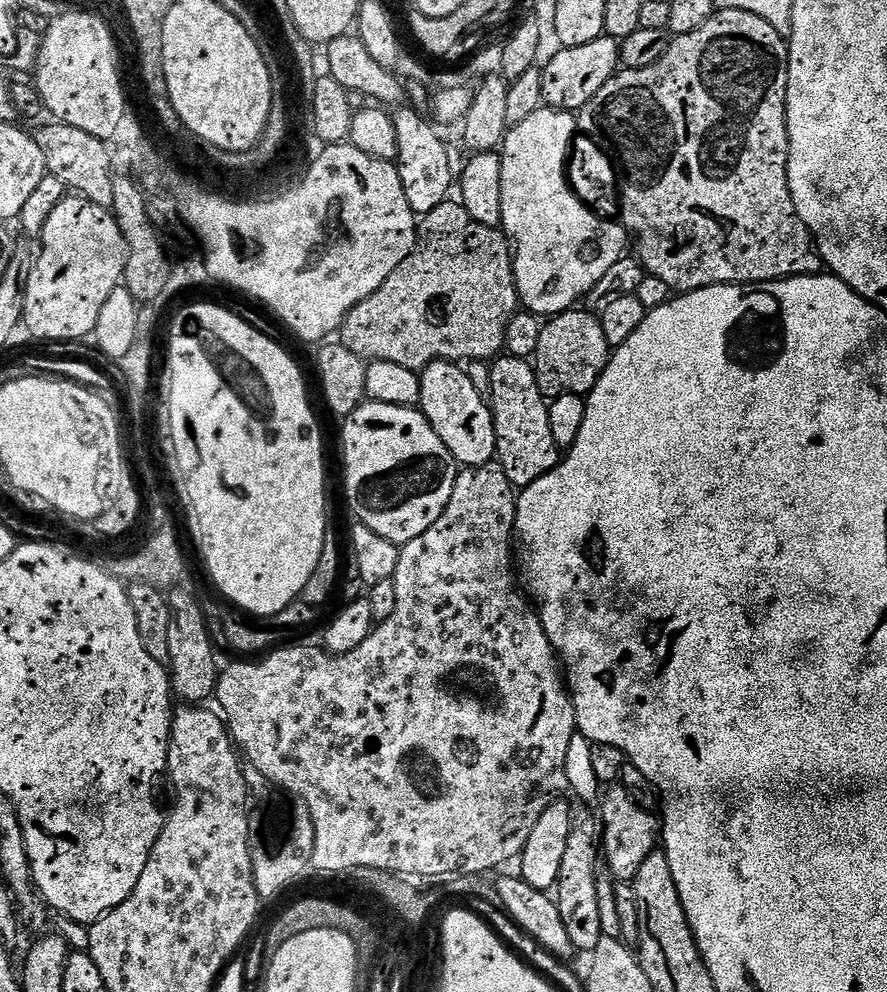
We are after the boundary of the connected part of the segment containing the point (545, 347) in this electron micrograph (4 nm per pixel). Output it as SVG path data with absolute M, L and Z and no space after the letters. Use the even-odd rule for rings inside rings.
M581 310L559 312L541 330L534 355L536 381L545 398L584 396L591 392L608 365L610 345L600 325L599 315Z

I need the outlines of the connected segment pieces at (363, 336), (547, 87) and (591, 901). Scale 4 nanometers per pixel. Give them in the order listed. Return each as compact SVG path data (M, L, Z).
M445 202L440 204L434 210L430 210L419 221L418 228L422 235L419 237L416 248L398 266L398 270L394 270L394 274L390 274L390 278L386 278L386 282L382 282L382 286L378 290L374 290L374 294L370 294L370 298L358 302L358 306L354 306L350 310L350 314L345 318L342 325L342 343L354 355L359 356L361 360L365 362L371 362L373 360L398 362L398 366L406 366L413 370L423 370L429 364L434 363L435 360L465 362L464 360L489 359L488 361L491 361L505 351L508 324L518 312L516 275L512 273L513 249L510 247L510 241L507 235L499 227L478 222L465 210L463 203L452 203Z
M607 34L584 46L563 47L561 52L542 68L543 103L549 108L561 110L585 108L590 98L594 98L594 94L598 94L598 90L606 86L606 82L616 75L620 67L620 45Z
M574 830L569 836L554 896L559 908L562 922L575 951L595 953L597 944L603 939L604 923L601 918L601 904L597 894L598 873L596 870L600 858L600 850L592 835Z

